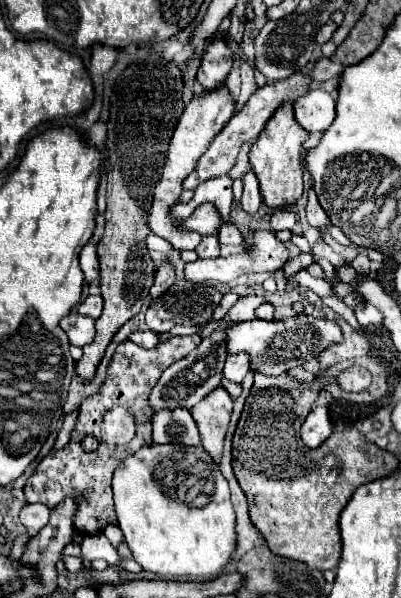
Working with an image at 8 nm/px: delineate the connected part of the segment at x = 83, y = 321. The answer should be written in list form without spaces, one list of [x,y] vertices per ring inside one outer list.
[[[70,312],[60,320],[60,328],[66,332],[72,346],[86,346],[94,340],[94,320],[90,316],[82,316],[78,312]]]

